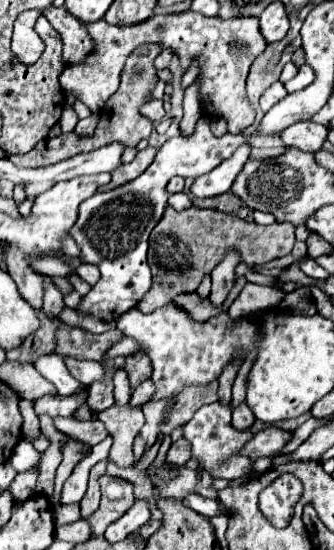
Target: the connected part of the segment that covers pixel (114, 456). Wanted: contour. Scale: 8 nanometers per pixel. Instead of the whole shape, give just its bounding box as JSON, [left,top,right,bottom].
[98,406,144,466]

